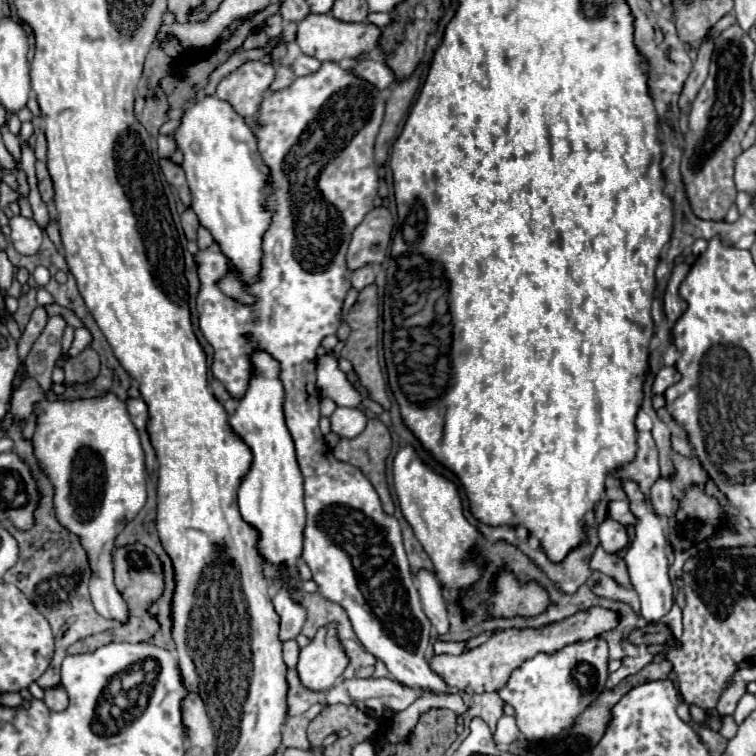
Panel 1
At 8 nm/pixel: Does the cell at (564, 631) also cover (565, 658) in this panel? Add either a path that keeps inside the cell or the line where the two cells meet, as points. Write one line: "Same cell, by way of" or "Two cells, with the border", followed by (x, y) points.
Two cells, with the border (512, 671), (523, 664), (524, 661), (538, 655), (538, 653), (555, 653), (566, 645), (571, 645), (578, 641), (587, 641), (588, 639), (600, 636)

